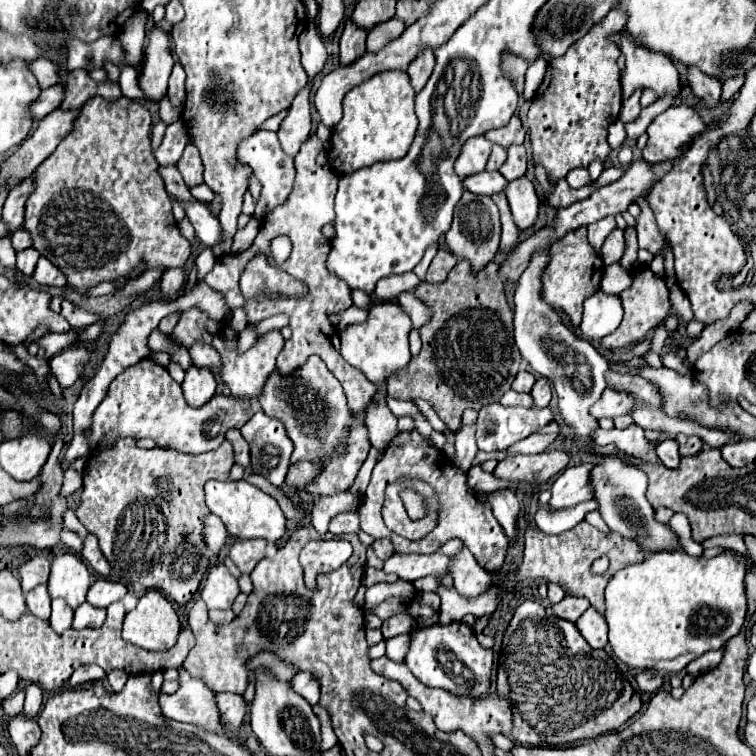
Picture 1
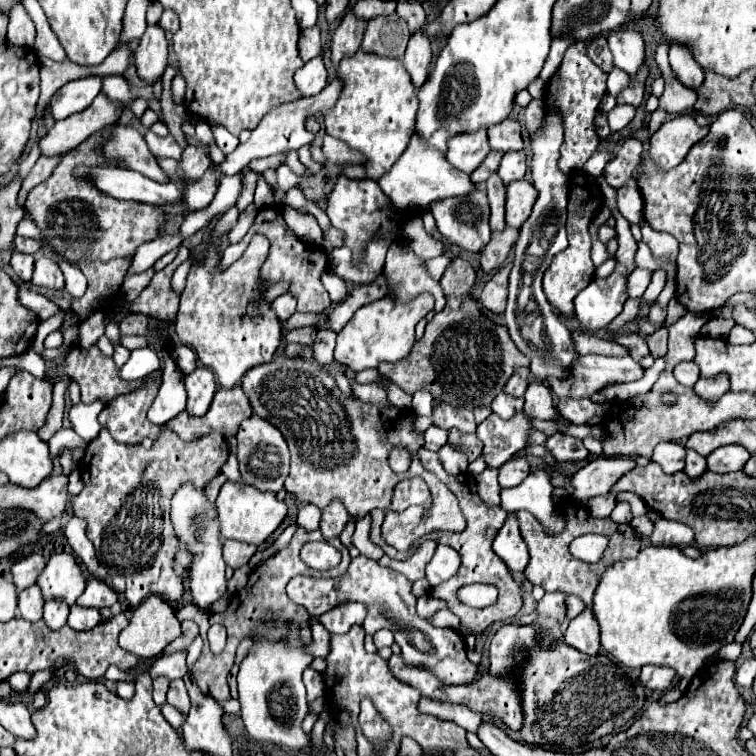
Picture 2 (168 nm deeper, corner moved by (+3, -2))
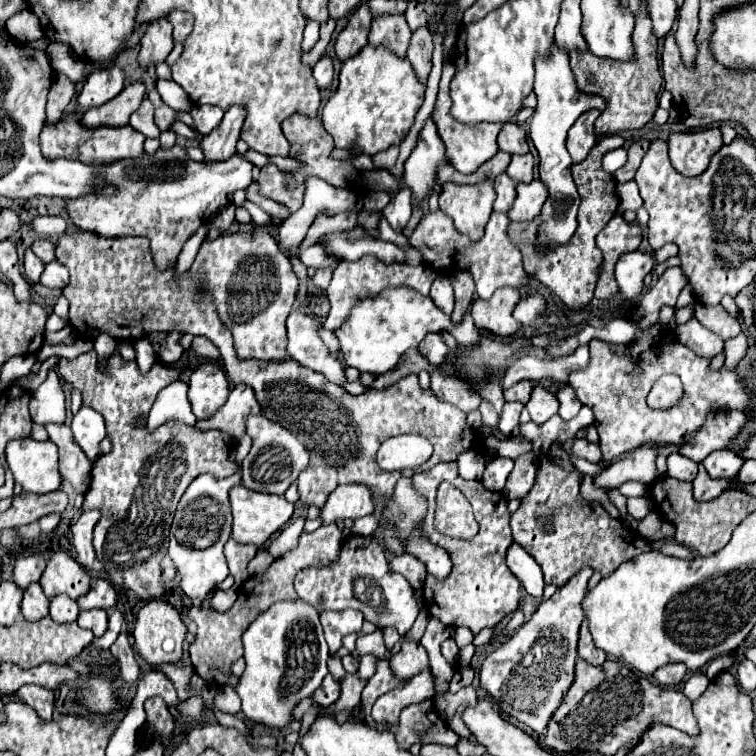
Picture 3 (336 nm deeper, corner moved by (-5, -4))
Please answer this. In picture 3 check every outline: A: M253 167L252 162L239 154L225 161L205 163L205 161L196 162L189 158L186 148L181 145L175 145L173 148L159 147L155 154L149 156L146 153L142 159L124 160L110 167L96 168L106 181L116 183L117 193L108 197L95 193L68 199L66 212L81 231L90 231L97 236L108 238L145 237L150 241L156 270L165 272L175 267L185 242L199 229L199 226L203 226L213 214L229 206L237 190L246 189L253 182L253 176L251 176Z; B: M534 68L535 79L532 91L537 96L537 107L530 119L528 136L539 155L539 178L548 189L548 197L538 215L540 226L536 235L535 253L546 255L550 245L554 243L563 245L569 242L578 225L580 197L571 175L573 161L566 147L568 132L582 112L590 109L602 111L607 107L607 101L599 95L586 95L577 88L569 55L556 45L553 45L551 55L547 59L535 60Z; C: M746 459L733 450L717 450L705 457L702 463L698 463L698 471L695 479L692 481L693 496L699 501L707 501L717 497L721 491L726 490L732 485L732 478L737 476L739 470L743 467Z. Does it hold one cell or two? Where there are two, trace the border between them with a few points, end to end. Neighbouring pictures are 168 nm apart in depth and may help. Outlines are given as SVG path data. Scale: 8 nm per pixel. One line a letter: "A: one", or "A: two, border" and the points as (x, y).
A: one
B: one
C: two, border (702, 463), (704, 470), (710, 477), (731, 479)

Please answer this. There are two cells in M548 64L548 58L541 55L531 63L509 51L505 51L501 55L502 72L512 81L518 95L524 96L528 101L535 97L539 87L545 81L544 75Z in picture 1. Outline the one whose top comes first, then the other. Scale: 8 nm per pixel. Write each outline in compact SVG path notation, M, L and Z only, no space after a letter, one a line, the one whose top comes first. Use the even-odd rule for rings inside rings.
M505 51L501 55L502 72L512 81L519 96L524 91L525 73L529 65L528 61L511 54L509 51Z
M539 55L537 60L533 60L529 64L525 73L524 91L521 95L528 101L531 101L537 94L537 91L539 91L543 81L545 81L544 75L549 61L547 57Z

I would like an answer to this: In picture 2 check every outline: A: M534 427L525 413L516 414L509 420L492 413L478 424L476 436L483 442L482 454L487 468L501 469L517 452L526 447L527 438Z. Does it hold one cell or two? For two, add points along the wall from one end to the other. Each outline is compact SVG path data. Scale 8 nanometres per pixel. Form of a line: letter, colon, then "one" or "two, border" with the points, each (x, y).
A: one

